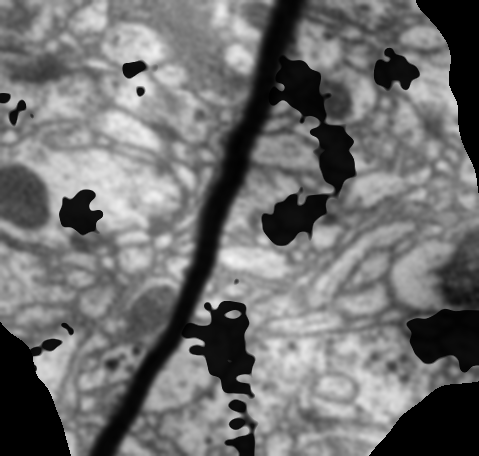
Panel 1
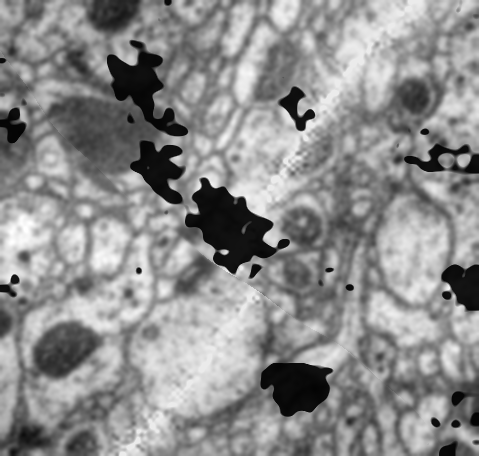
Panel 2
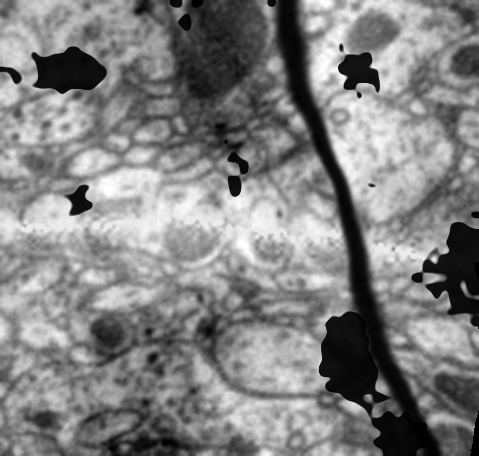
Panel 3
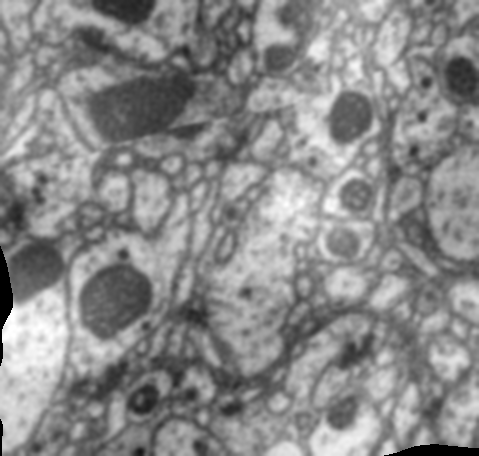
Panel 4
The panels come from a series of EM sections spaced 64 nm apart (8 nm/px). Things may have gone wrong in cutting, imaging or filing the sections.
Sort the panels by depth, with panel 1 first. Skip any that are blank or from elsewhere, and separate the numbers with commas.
1, 3, 2, 4

